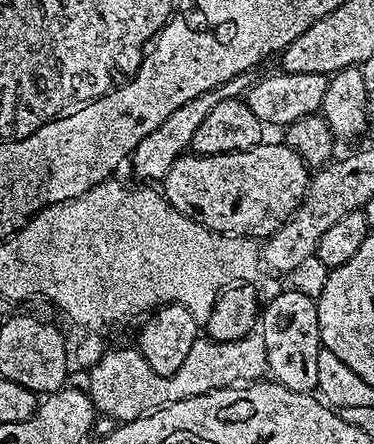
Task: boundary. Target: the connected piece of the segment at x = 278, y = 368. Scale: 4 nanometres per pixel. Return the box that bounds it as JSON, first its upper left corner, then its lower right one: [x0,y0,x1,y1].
[261,288,319,394]

